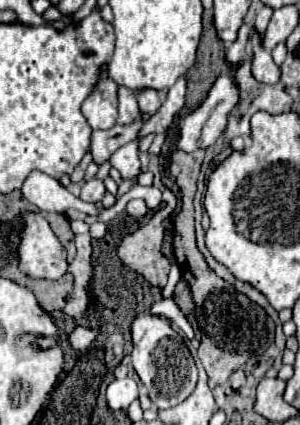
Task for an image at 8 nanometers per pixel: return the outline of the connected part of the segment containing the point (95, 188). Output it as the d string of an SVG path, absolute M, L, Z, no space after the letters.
M92 178L92 180L86 180L84 186L82 186L82 192L80 192L80 198L84 202L100 202L102 196L104 196L106 188L102 184L102 180L98 178Z

